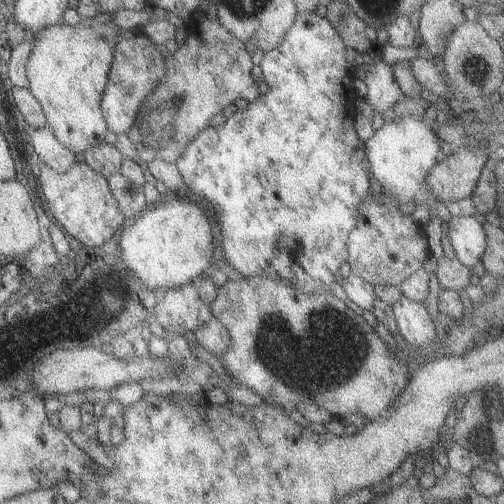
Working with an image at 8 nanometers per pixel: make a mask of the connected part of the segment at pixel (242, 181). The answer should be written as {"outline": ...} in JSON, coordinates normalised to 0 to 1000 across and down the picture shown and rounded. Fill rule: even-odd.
{"outline":[[[593,22],[585,42],[565,63],[556,87],[540,99],[528,101],[514,123],[514,137],[522,143],[522,161],[534,171],[530,187],[518,188],[504,202],[490,206],[486,218],[468,218],[448,234],[431,254],[413,252],[399,258],[371,294],[347,317],[347,333],[363,357],[365,369],[375,375],[379,389],[395,389],[419,411],[415,421],[421,437],[435,444],[438,462],[438,492],[442,494],[440,528],[448,534],[464,532],[474,544],[526,546],[540,554],[558,554],[597,579],[629,579],[649,575],[657,560],[673,560],[671,534],[687,518],[685,480],[692,456],[700,454],[706,415],[726,383],[734,377],[730,361],[730,327],[726,321],[722,284],[712,282],[702,262],[702,232],[710,218],[696,206],[706,196],[698,171],[700,147],[683,115],[683,93],[669,63],[653,50],[645,36],[633,36],[621,24]]]}

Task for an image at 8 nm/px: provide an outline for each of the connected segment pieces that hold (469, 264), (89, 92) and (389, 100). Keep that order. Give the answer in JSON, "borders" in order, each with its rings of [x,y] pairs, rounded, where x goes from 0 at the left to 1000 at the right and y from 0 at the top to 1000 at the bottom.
{"borders":[[[[897,431],[883,466],[891,470],[891,482],[899,490],[901,514],[917,528],[931,536],[952,518],[964,478],[956,448],[938,431]]],[[[123,36],[113,48],[101,48],[77,63],[63,63],[52,73],[63,73],[65,95],[54,111],[48,147],[54,161],[54,179],[77,202],[87,226],[91,248],[101,256],[101,266],[147,308],[173,302],[188,286],[204,284],[212,250],[200,230],[196,198],[212,167],[212,145],[224,111],[224,91],[236,62],[218,46],[200,46],[185,52],[165,52],[157,40],[149,52],[123,48]]],[[[756,117],[740,119],[732,131],[722,159],[728,187],[720,196],[738,218],[768,222],[796,198],[794,177],[780,157],[778,137]]]]}

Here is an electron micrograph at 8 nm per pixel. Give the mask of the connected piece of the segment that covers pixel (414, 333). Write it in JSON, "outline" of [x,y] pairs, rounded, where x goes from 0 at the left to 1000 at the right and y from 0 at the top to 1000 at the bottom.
{"outline":[[[802,589],[774,603],[788,657],[812,685],[849,688],[861,677],[863,635],[857,635],[839,601],[817,599]]]}

